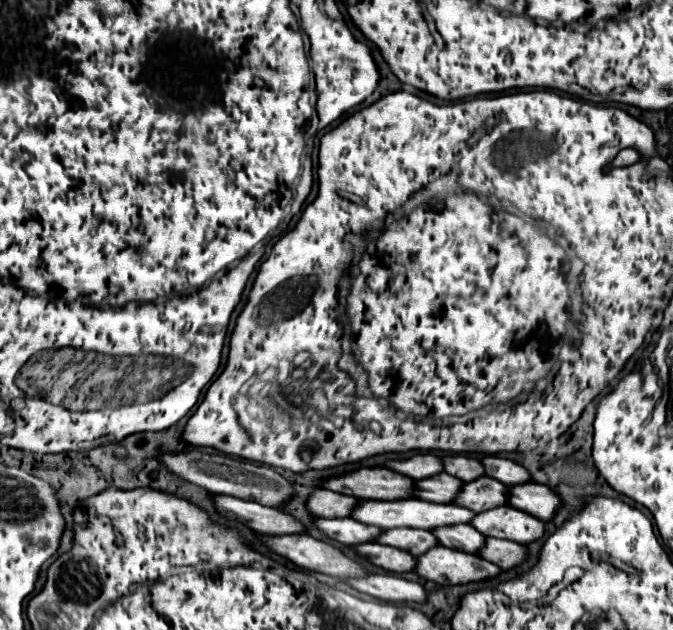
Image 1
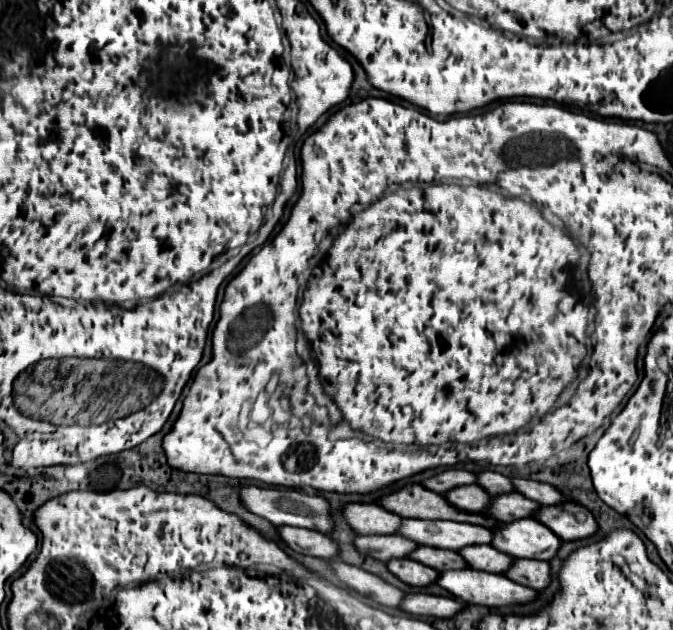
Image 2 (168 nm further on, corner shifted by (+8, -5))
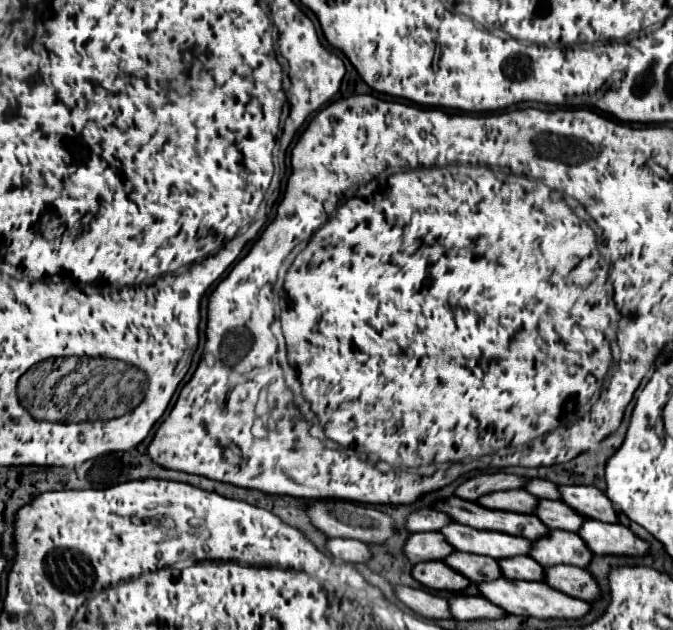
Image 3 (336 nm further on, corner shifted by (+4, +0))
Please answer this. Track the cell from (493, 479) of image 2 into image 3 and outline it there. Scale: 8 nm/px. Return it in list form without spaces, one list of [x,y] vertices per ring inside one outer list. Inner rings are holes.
[[[532,479],[526,487],[528,493],[540,497],[540,499],[560,499],[560,491],[558,491],[558,485],[552,483],[552,481],[546,481],[546,479]]]

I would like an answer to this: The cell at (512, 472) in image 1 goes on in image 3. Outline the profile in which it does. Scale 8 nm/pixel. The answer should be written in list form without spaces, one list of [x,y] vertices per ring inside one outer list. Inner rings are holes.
[[[564,485],[560,487],[562,501],[586,517],[596,517],[600,521],[618,523],[618,515],[610,499],[596,487],[584,485]]]

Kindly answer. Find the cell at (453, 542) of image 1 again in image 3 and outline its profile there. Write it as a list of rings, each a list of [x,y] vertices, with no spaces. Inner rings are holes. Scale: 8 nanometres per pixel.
[[[510,557],[498,561],[504,577],[522,579],[522,581],[544,581],[544,567],[532,557]]]

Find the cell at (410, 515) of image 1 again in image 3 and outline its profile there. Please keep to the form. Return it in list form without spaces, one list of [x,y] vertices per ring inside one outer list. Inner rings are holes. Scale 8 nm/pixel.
[[[452,523],[444,527],[442,535],[458,551],[488,555],[494,559],[528,555],[528,545],[532,545],[524,537],[512,537],[508,533],[496,533],[496,531],[480,531],[468,525],[460,525],[460,523]]]

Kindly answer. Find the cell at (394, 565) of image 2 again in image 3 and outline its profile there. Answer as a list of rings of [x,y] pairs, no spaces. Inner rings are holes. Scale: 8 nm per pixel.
[[[444,561],[418,563],[418,565],[414,565],[412,575],[422,585],[426,585],[428,589],[434,589],[434,591],[458,593],[470,585],[470,581],[462,573],[456,573],[452,567],[444,565]]]

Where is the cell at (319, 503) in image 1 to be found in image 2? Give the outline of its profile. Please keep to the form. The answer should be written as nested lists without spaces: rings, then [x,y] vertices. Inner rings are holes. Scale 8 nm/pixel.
[[[344,504],[342,516],[358,534],[394,534],[400,524],[400,516],[378,504]]]

